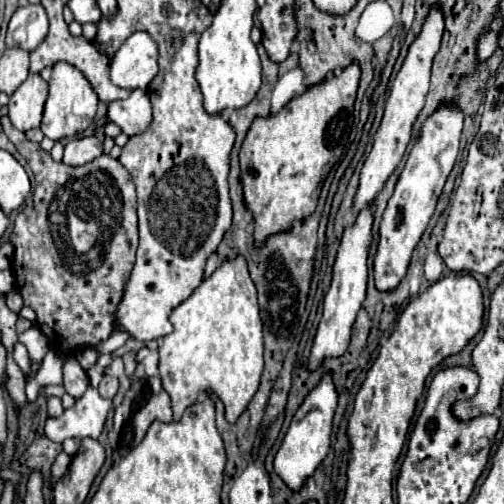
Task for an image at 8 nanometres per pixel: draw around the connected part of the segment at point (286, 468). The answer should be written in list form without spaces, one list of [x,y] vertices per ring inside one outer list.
[[[325,373],[321,383],[305,397],[303,405],[297,409],[283,443],[275,455],[275,473],[285,481],[291,491],[301,491],[305,481],[313,475],[313,471],[321,465],[329,451],[331,443],[331,427],[333,427],[333,413],[337,407],[337,391],[331,381],[331,375]]]

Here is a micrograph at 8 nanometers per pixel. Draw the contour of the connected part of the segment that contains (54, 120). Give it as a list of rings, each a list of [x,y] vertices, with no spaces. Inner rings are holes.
[[[63,61],[57,63],[53,67],[53,75],[49,81],[49,97],[47,97],[43,119],[41,119],[43,135],[53,141],[75,137],[77,133],[85,131],[91,125],[97,105],[99,105],[99,99],[97,99],[95,91],[91,89],[89,81],[85,79],[85,75],[69,63],[63,63]]]

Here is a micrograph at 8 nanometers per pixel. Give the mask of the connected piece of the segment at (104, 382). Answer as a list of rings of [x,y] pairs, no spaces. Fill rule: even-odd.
[[[105,373],[103,379],[101,379],[101,383],[99,383],[99,393],[101,393],[105,399],[113,399],[115,393],[117,393],[117,389],[119,389],[119,381],[117,381],[117,377]]]

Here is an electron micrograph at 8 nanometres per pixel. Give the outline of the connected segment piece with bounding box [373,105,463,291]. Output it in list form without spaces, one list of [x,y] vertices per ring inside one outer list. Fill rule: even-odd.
[[[443,105],[425,121],[421,137],[413,145],[407,163],[399,175],[399,181],[395,185],[395,191],[381,217],[379,245],[373,263],[375,287],[379,291],[393,291],[403,281],[411,261],[411,253],[415,245],[421,241],[421,235],[427,229],[429,219],[435,211],[437,197],[441,195],[443,185],[459,157],[461,129],[463,129],[463,113],[451,105]]]

